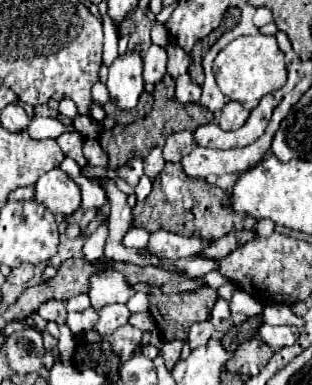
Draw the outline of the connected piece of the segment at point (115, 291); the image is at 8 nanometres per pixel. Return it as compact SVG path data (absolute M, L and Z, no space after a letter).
M117 270L99 272L91 280L89 298L91 298L91 308L95 310L101 310L107 304L125 302L129 300L129 296L131 296L131 286L125 284L125 278Z

